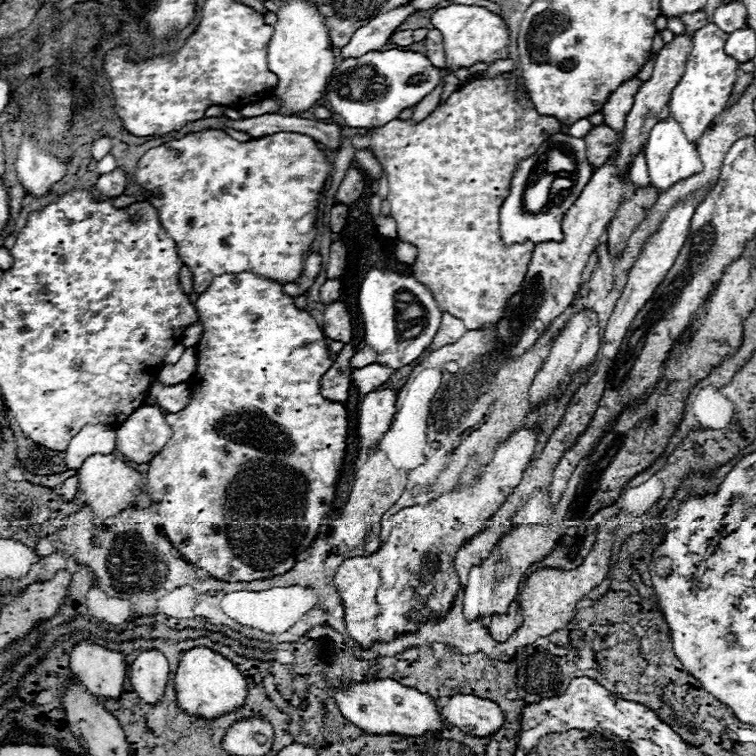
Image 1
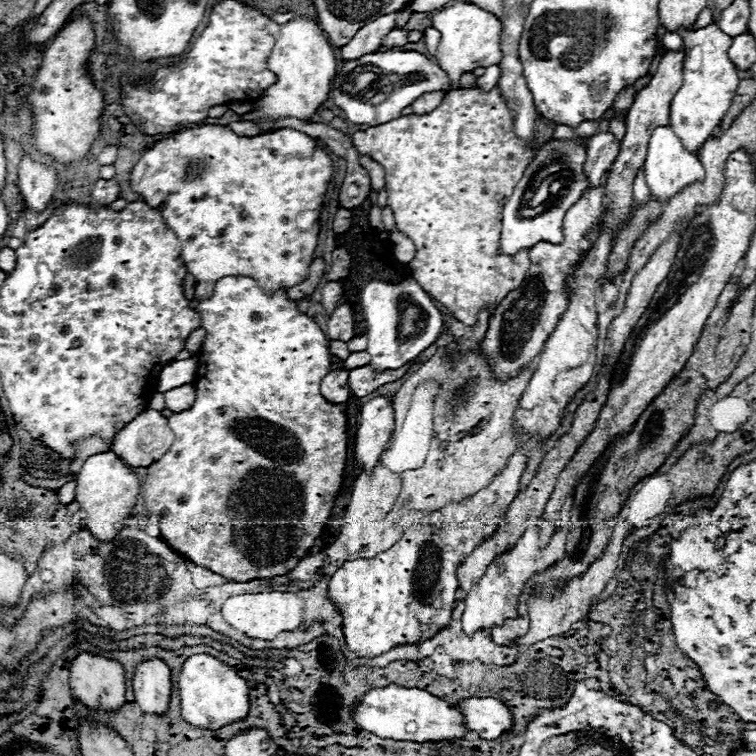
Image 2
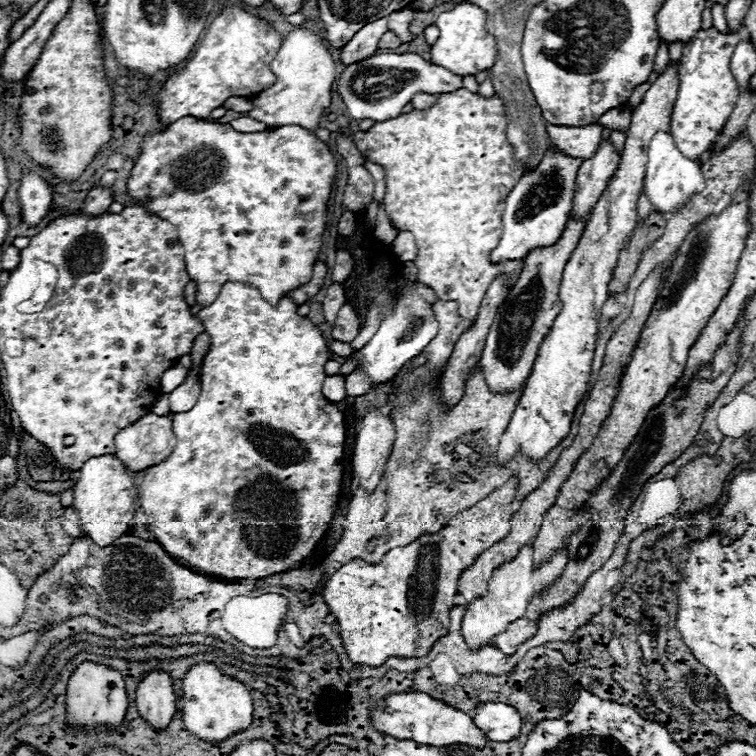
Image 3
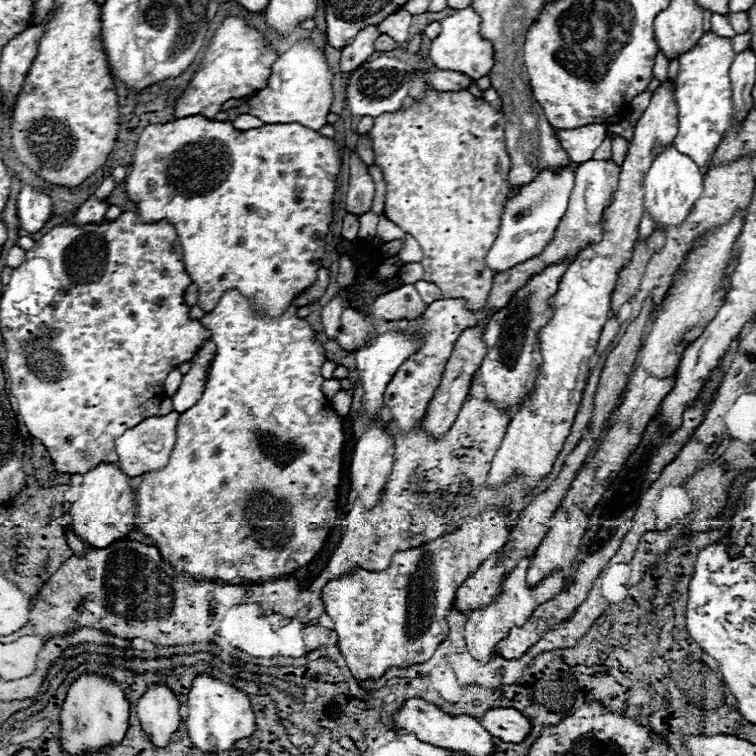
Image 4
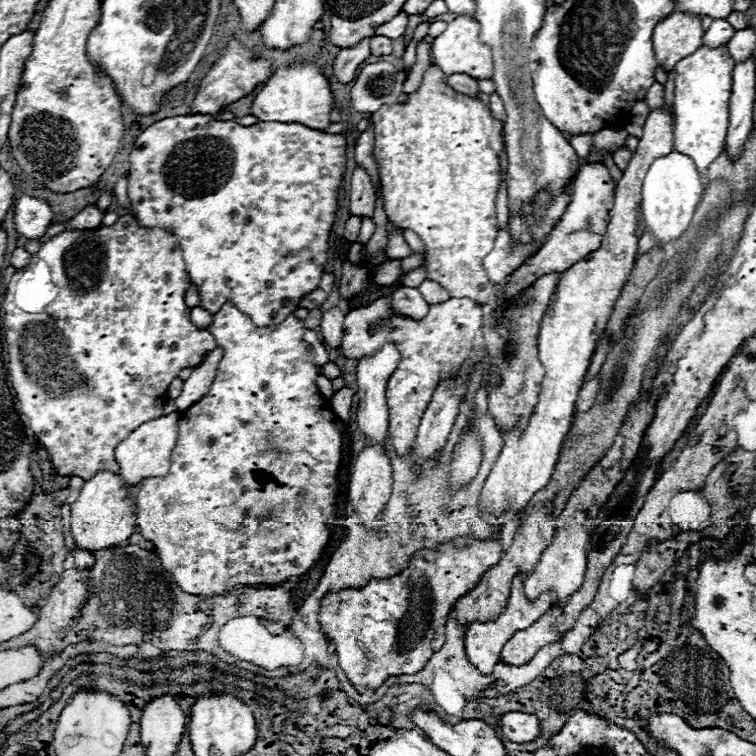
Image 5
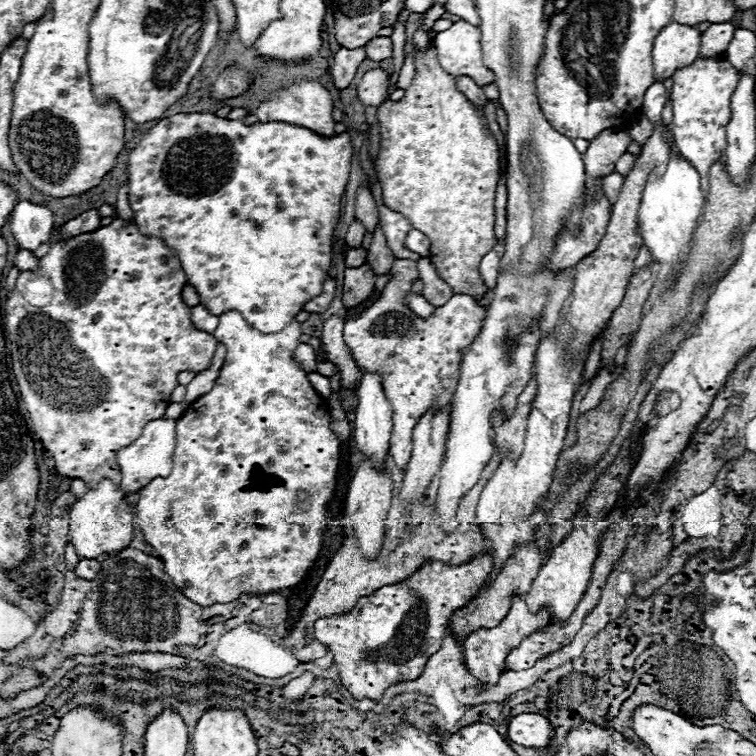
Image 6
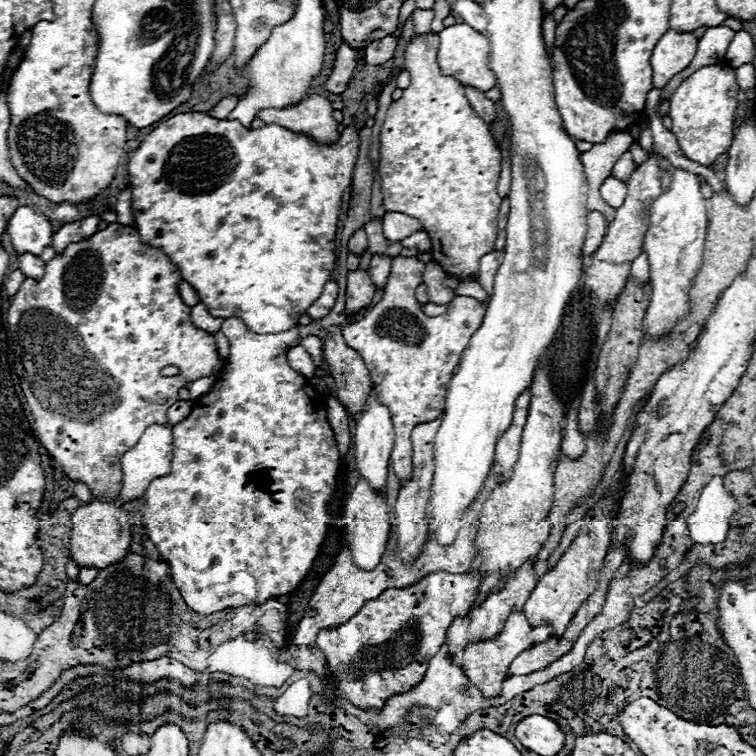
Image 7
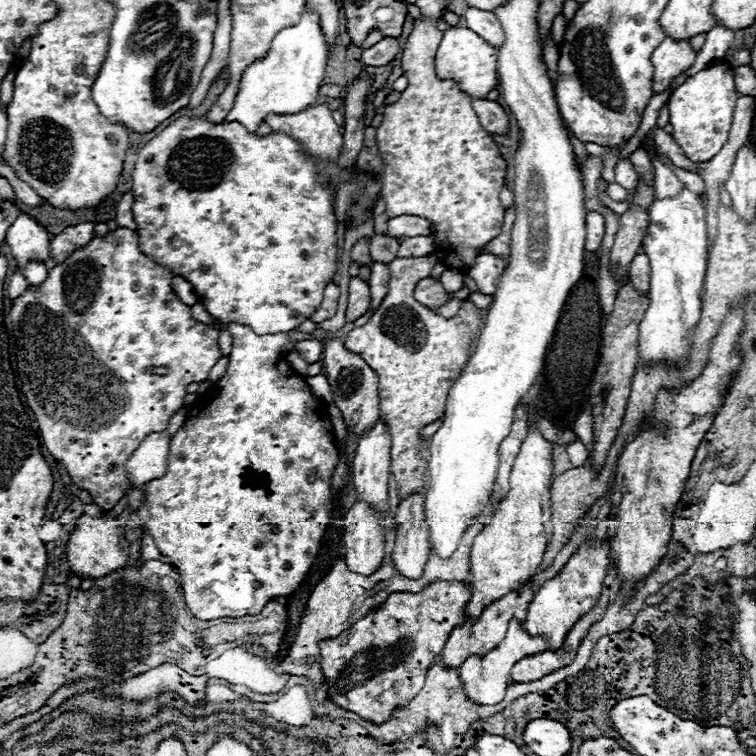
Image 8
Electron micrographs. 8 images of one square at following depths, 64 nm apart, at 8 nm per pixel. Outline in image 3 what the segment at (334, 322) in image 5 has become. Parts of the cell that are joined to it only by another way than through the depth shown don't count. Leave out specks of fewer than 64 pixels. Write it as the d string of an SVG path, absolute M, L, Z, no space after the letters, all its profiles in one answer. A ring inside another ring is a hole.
M332 284L328 286L328 294L326 294L326 300L322 304L322 310L324 310L324 322L332 328L334 322L336 322L336 316L340 312L340 308L344 306L344 290L340 284Z

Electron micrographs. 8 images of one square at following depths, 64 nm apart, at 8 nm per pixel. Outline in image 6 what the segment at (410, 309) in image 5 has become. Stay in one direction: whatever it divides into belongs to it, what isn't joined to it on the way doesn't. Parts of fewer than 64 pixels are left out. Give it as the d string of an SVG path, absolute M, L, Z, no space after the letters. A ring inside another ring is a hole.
M410 294L410 296L406 298L406 302L408 302L408 304L410 304L410 308L412 308L414 312L418 312L418 316L422 316L422 318L432 316L432 314L434 314L434 310L436 310L436 306L432 306L426 298L416 296L416 294Z

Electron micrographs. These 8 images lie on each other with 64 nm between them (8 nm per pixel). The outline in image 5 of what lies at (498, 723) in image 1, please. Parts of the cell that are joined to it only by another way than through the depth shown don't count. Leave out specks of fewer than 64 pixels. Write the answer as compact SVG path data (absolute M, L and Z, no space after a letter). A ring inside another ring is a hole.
M510 712L502 716L502 734L516 744L528 744L540 736L540 720L534 714Z

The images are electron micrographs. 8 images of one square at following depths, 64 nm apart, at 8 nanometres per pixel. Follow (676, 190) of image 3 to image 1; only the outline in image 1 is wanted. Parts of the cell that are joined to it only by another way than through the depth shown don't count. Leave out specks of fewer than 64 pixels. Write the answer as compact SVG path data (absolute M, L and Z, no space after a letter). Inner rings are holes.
M666 118L664 122L658 122L652 132L650 138L646 142L646 164L648 164L648 174L650 174L650 184L658 190L658 192L666 192L670 186L674 186L676 182L698 174L704 170L698 150L694 144L690 144L684 136L684 132L680 130L680 124L674 118Z

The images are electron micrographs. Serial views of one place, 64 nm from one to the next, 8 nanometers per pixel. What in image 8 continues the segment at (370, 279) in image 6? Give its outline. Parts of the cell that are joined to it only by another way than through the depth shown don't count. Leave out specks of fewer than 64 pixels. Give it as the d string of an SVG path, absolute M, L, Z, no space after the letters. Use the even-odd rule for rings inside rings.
M350 278L350 290L348 290L348 310L346 310L346 320L354 322L366 310L370 308L370 286L362 282L360 278Z

